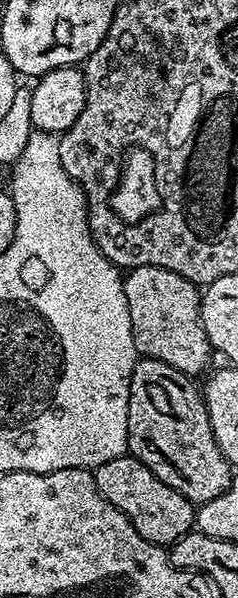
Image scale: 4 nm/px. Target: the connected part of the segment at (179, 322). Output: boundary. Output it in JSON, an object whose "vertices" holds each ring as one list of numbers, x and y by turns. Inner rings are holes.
{"vertices":[[134,267,124,276,127,309,131,313,138,356,166,362,183,374,197,377,209,363,211,348,201,324,198,284,158,267]]}

